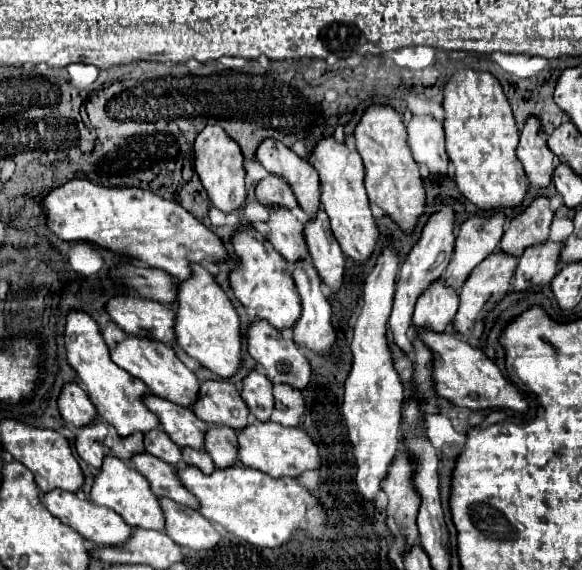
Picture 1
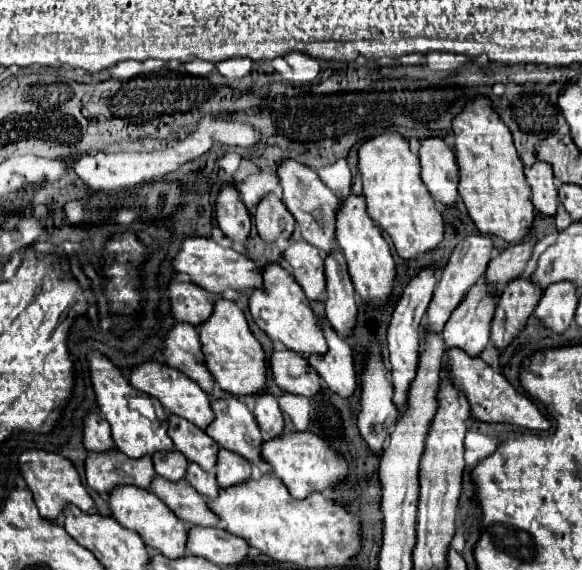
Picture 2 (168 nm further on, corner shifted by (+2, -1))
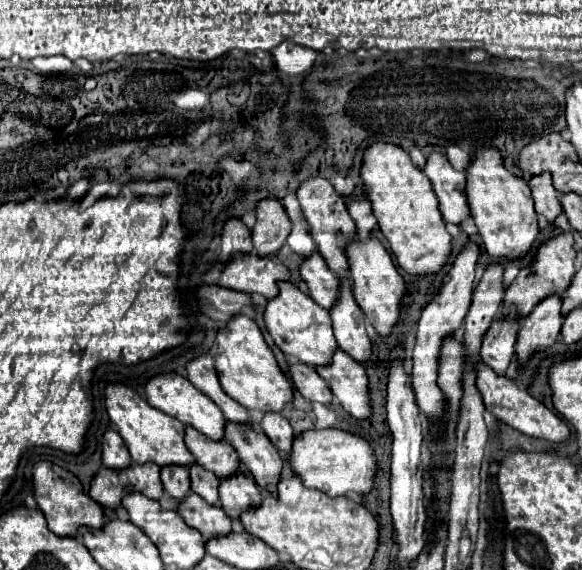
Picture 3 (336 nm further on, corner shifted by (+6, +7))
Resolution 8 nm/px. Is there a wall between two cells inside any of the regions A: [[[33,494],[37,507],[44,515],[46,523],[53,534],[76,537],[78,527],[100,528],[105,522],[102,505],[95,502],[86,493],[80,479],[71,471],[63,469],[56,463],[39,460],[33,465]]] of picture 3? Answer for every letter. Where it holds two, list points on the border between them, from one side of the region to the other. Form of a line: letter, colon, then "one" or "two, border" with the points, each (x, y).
A: one

